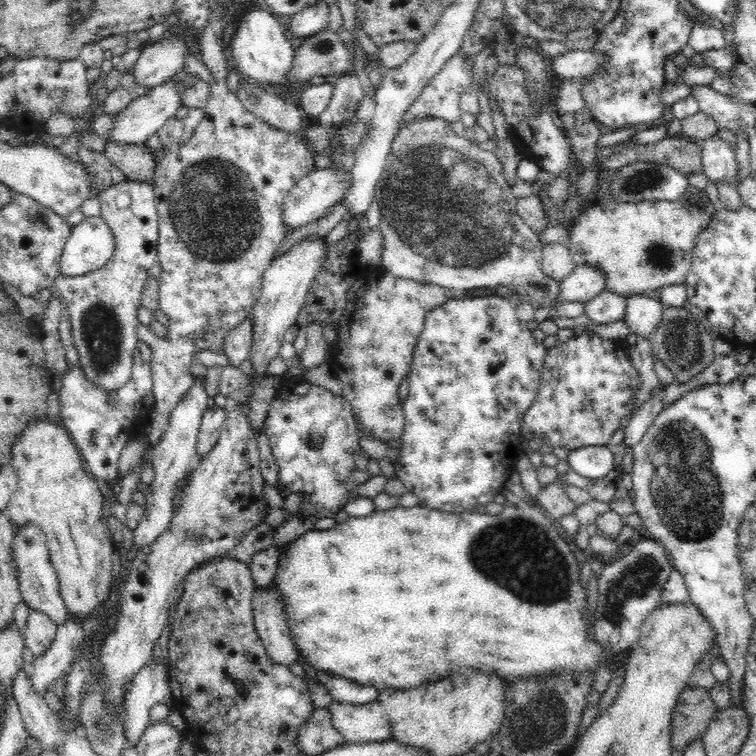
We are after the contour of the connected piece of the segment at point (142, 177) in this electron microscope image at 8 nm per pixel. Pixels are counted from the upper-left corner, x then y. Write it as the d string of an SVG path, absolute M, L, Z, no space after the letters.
M107 141L102 154L125 174L125 178L135 181L155 180L155 160L152 151L144 144L122 146Z

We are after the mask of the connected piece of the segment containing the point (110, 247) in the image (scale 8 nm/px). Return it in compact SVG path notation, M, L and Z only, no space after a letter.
M101 216L85 218L74 226L66 239L60 259L64 276L84 276L108 264L115 251L115 238Z

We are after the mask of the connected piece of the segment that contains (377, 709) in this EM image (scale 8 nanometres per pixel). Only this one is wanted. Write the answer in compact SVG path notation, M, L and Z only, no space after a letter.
M334 700L330 704L330 717L336 730L346 739L346 742L360 744L366 742L384 742L390 739L390 719L387 710L377 700L368 704L342 704Z

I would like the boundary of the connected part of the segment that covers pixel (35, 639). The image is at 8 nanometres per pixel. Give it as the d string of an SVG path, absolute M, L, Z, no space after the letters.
M34 609L29 610L27 628L24 632L25 647L40 656L52 644L58 625L47 615Z

